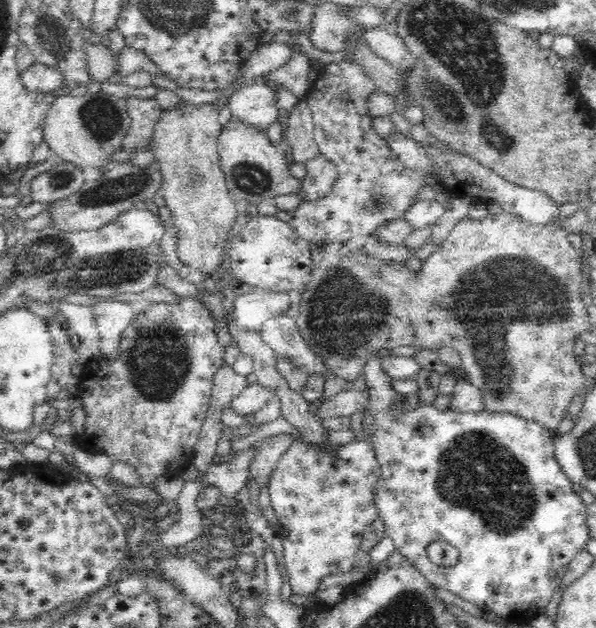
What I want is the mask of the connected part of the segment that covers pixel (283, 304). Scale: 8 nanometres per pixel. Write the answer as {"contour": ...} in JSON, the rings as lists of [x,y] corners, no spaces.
{"contour":[[[304,288],[296,292],[249,290],[249,293],[237,295],[231,314],[232,320],[244,329],[259,331],[266,320],[272,320],[276,316],[286,316],[292,304],[302,301],[303,292]]]}

